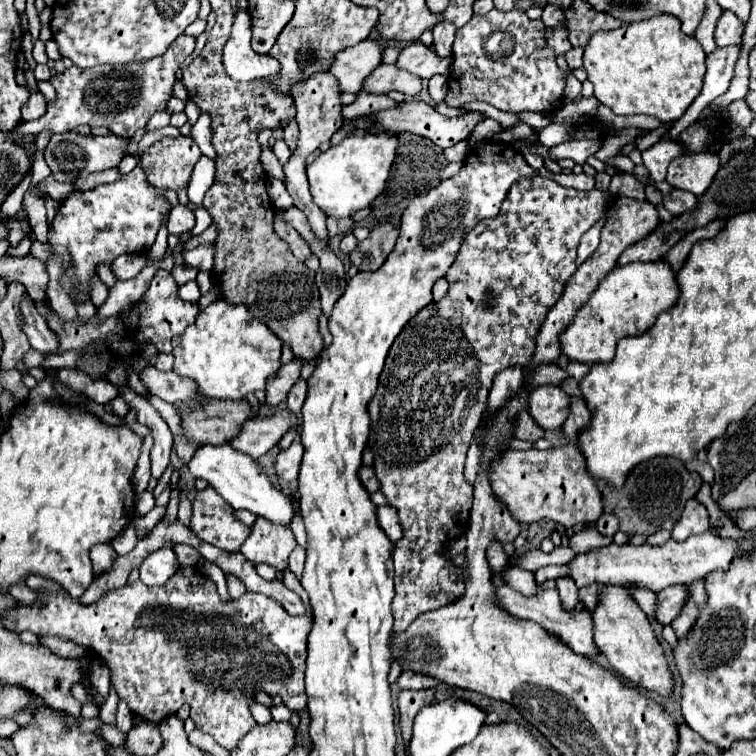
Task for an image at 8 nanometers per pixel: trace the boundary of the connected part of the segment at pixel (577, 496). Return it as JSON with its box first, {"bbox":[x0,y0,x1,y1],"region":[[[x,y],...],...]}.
{"bbox":[490,444,604,526],"region":[[[568,444],[552,450],[508,450],[500,462],[494,462],[490,468],[492,490],[500,502],[508,506],[512,516],[522,524],[538,520],[554,520],[562,526],[574,526],[580,522],[596,522],[604,512],[600,490],[590,480],[584,456],[576,444]]]}

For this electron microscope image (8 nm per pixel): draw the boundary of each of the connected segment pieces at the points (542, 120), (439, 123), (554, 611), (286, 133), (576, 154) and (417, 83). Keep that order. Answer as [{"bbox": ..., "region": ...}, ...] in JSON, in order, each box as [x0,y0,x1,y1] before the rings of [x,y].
[{"bbox":[518,112,552,130],"region":[[[522,112],[522,114],[518,114],[518,118],[526,124],[530,124],[532,128],[538,128],[538,130],[546,128],[552,122],[548,114],[540,114],[540,112]]]},{"bbox":[362,100,482,148],"region":[[[410,100],[410,102],[400,102],[396,104],[394,108],[390,110],[382,110],[382,112],[374,112],[374,114],[366,114],[362,116],[366,120],[372,120],[376,126],[380,128],[386,128],[390,132],[410,132],[410,134],[418,134],[418,136],[424,136],[424,138],[430,138],[436,146],[440,148],[450,148],[454,146],[456,142],[460,140],[466,140],[470,136],[470,132],[474,130],[474,126],[482,120],[482,114],[480,112],[470,112],[466,116],[460,116],[460,118],[446,118],[442,114],[436,112],[434,106],[426,104],[426,102],[416,102],[416,100]]]},{"bbox":[496,586,600,658],"region":[[[500,586],[496,590],[496,594],[498,594],[498,602],[504,610],[508,610],[516,618],[526,618],[526,620],[532,620],[532,622],[540,624],[544,630],[548,630],[550,634],[556,634],[560,640],[564,640],[576,654],[582,654],[582,656],[588,656],[588,658],[596,658],[600,654],[600,650],[596,648],[596,644],[592,640],[590,612],[588,610],[582,610],[582,612],[564,610],[556,588],[554,590],[544,590],[544,588],[538,586],[536,598],[524,598],[520,592],[510,590],[510,586]]]},{"bbox":[283,119,299,152],"region":[[[292,119],[290,120],[290,122],[287,123],[283,131],[284,140],[286,144],[288,144],[290,152],[292,152],[292,150],[296,150],[298,135],[299,135],[298,125],[295,119]]]},{"bbox":[550,140,602,164],"region":[[[572,140],[572,142],[564,142],[560,146],[550,148],[550,156],[552,158],[572,158],[578,164],[584,164],[584,158],[594,156],[600,146],[602,146],[602,140],[600,142],[592,142],[592,140]]]},{"bbox":[364,64,422,96],"region":[[[380,64],[364,82],[364,90],[372,92],[372,94],[388,94],[390,90],[398,90],[406,96],[416,96],[422,90],[422,78],[418,78],[416,74],[408,74],[406,70],[396,68],[396,64]]]}]

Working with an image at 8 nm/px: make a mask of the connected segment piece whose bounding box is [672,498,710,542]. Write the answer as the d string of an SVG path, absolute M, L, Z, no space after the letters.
M692 498L692 500L686 504L680 520L674 524L672 538L678 540L678 542L682 542L682 540L686 540L686 538L692 536L692 534L702 534L702 532L706 532L708 528L710 528L710 522L708 522L708 512L706 512L706 508Z

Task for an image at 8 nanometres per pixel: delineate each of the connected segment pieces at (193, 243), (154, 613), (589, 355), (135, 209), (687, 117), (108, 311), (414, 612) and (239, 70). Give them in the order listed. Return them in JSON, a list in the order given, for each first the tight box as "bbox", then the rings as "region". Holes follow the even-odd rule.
[{"bbox":[181,222,218,254],"region":[[[214,222],[210,224],[210,226],[201,234],[192,237],[187,241],[185,247],[181,254],[183,254],[186,250],[190,250],[195,248],[196,246],[206,243],[206,242],[215,242],[218,237],[218,230]]]},{"bbox":[2,566,312,750],"region":[[[194,566],[180,568],[164,586],[148,588],[142,582],[134,582],[104,594],[92,604],[80,604],[76,598],[72,600],[68,596],[64,596],[64,600],[50,600],[50,594],[40,590],[32,604],[16,602],[12,610],[4,612],[2,626],[16,634],[22,630],[30,630],[38,636],[58,634],[64,640],[94,650],[112,670],[112,684],[118,696],[134,714],[158,724],[182,704],[190,704],[190,718],[196,728],[210,734],[226,750],[234,750],[240,738],[256,726],[248,710],[248,704],[254,700],[254,690],[278,694],[292,712],[306,710],[304,666],[312,612],[290,616],[276,600],[252,592],[226,604],[220,600],[216,584]]]},{"bbox":[560,262,678,364],"region":[[[644,262],[644,264],[626,264],[616,266],[608,272],[598,290],[592,292],[592,298],[576,312],[576,318],[566,326],[560,336],[562,354],[568,360],[596,364],[610,362],[616,352],[616,344],[624,336],[644,334],[658,318],[660,312],[674,306],[678,300],[678,284],[676,274],[668,266],[668,262]]]},{"bbox":[30,168,170,298],"region":[[[134,168],[130,174],[122,176],[114,184],[104,184],[86,192],[74,190],[58,208],[54,226],[48,234],[48,246],[32,242],[30,254],[48,260],[50,252],[56,252],[64,260],[62,284],[70,290],[68,278],[76,276],[82,284],[84,294],[90,298],[90,280],[96,276],[98,264],[112,264],[120,254],[136,252],[146,254],[156,240],[156,234],[162,226],[162,216],[170,210],[170,202],[156,190],[150,188],[146,174],[140,168]],[[70,260],[76,262],[76,268],[70,268]]]},{"bbox":[662,46,740,140],"region":[[[728,46],[728,48],[720,48],[714,50],[706,56],[706,78],[704,78],[704,88],[700,92],[700,96],[692,102],[692,106],[686,110],[686,114],[677,120],[674,125],[669,128],[662,138],[667,140],[677,140],[680,133],[684,131],[692,122],[696,122],[696,118],[700,116],[700,112],[704,108],[708,108],[708,104],[722,96],[728,86],[730,80],[734,76],[734,64],[736,58],[740,54],[740,46]]]},{"bbox":[98,256,172,320],"region":[[[164,256],[162,260],[158,261],[148,259],[147,265],[137,277],[126,281],[119,280],[109,290],[109,295],[105,303],[98,308],[98,318],[103,320],[114,316],[137,302],[147,290],[148,284],[151,282],[154,274],[160,268],[170,270],[170,266],[172,266],[172,258],[170,256]]]},{"bbox":[368,176,610,634],"region":[[[534,176],[534,178],[520,178],[518,182],[512,184],[512,188],[508,190],[506,200],[502,202],[502,208],[498,212],[496,218],[490,220],[480,220],[476,224],[476,228],[464,238],[462,248],[458,252],[458,258],[454,260],[454,264],[450,266],[450,274],[446,274],[446,280],[450,284],[446,296],[438,302],[432,302],[432,306],[426,306],[424,310],[420,310],[410,322],[408,326],[398,334],[396,342],[390,346],[384,370],[380,374],[380,382],[378,382],[378,390],[372,398],[372,402],[368,404],[368,414],[370,414],[370,438],[368,438],[368,446],[374,454],[374,472],[376,478],[380,482],[380,492],[386,496],[388,506],[396,508],[398,518],[400,518],[400,526],[404,530],[404,538],[398,540],[394,544],[392,550],[392,560],[394,560],[394,588],[396,588],[396,596],[392,602],[392,612],[394,612],[394,634],[404,632],[412,620],[416,620],[420,614],[428,612],[428,610],[436,610],[440,606],[446,606],[448,602],[456,602],[456,598],[460,598],[460,594],[464,594],[464,582],[460,582],[460,570],[454,566],[452,560],[444,558],[444,546],[448,546],[448,542],[452,542],[452,538],[460,538],[460,534],[466,534],[468,530],[468,518],[470,518],[470,508],[472,508],[472,484],[464,478],[464,462],[466,462],[466,452],[470,448],[472,436],[478,430],[482,416],[486,412],[486,400],[488,400],[488,392],[492,388],[492,380],[494,376],[510,366],[522,366],[526,368],[526,364],[530,362],[532,354],[534,354],[534,346],[536,346],[536,334],[540,324],[544,322],[546,314],[550,312],[550,308],[560,300],[566,282],[570,280],[570,276],[576,272],[576,248],[580,244],[582,234],[594,226],[594,222],[600,220],[604,206],[608,204],[610,192],[600,192],[600,190],[588,190],[588,192],[580,192],[580,190],[572,190],[572,188],[564,188],[558,182],[550,180],[550,178],[542,178],[542,176]],[[466,340],[470,342],[472,350],[476,356],[466,356]]]},{"bbox":[222,12,278,82],"region":[[[248,12],[236,14],[232,34],[222,50],[222,62],[230,78],[248,82],[278,74],[278,62],[272,56],[260,56],[250,46],[250,18]]]}]

